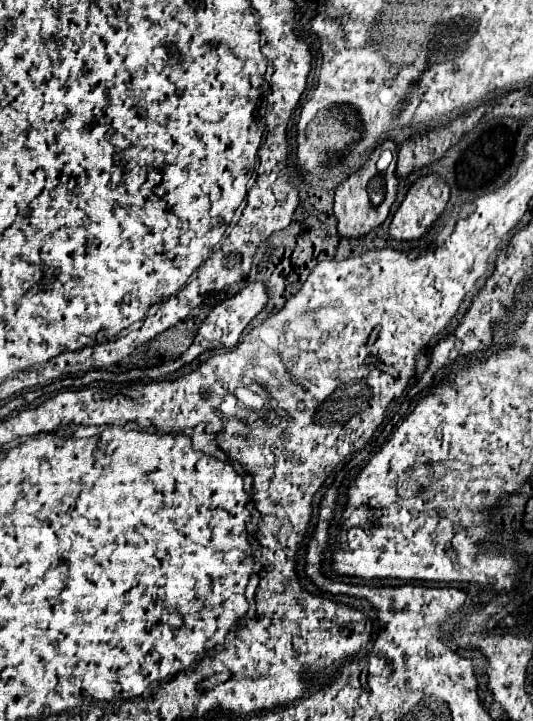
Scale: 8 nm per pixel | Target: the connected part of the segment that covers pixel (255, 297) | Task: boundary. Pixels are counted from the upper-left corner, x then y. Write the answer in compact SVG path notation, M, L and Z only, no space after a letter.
M261 282L249 284L249 286L243 288L239 294L235 294L233 298L221 302L219 306L213 308L213 312L209 312L209 316L203 320L203 324L201 324L199 330L197 330L197 336L195 336L195 340L193 340L193 346L191 346L187 352L183 352L183 354L181 354L177 360L173 360L173 362L167 362L167 364L163 364L163 366L157 366L157 368L151 370L151 372L143 372L143 376L147 376L147 378L159 378L159 376L163 376L163 374L169 374L169 372L173 372L173 370L177 370L177 368L189 364L189 362L195 360L201 352L205 352L205 350L209 350L209 348L213 348L213 346L215 346L215 348L219 348L219 346L233 348L233 346L239 342L241 332L245 330L245 326L251 322L251 318L253 318L265 304L267 304L267 294L265 294L263 284L261 284Z

